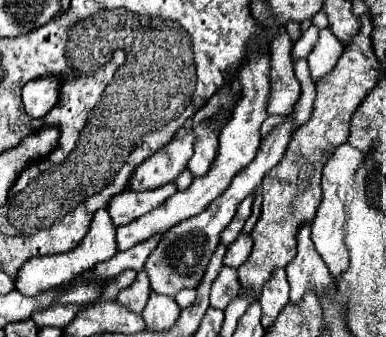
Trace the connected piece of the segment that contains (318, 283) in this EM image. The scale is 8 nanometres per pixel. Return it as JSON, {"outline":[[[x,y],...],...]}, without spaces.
{"outline":[[[305,222],[297,232],[297,254],[287,264],[287,278],[291,286],[291,302],[299,302],[307,290],[321,292],[331,286],[331,274],[311,244],[311,222]]]}

